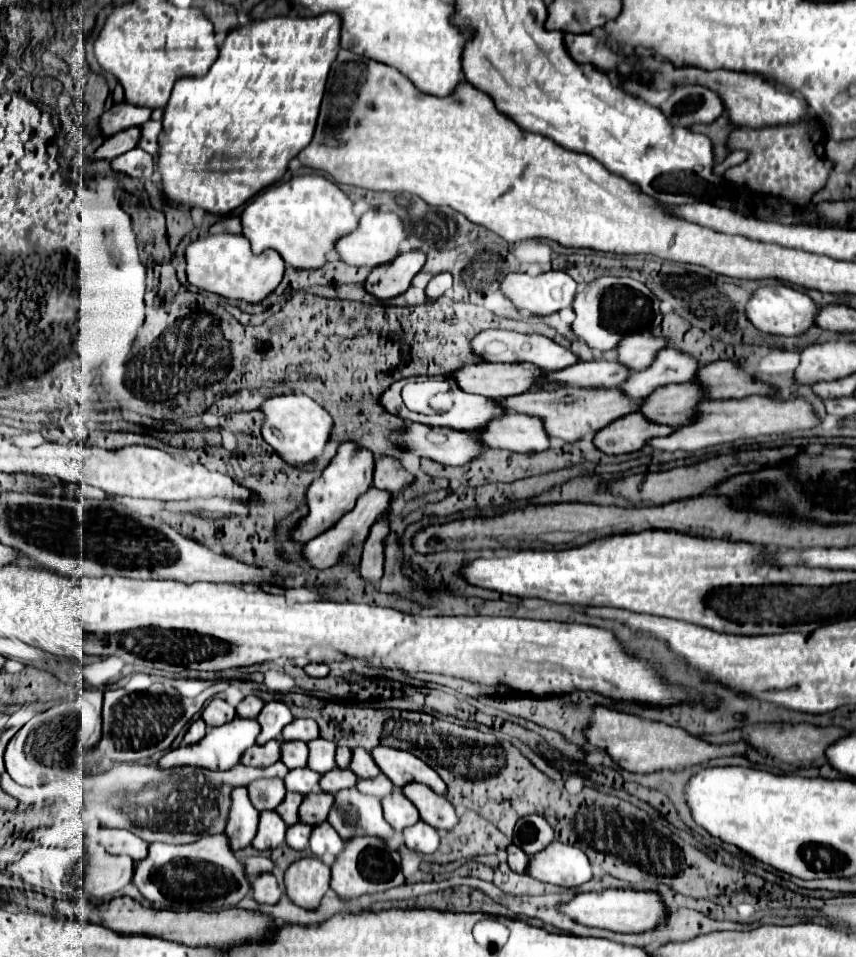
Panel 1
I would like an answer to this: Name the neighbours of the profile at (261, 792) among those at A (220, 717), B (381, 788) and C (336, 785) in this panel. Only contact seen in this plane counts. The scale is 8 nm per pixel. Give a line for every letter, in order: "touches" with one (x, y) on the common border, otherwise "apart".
A: apart
B: apart
C: apart

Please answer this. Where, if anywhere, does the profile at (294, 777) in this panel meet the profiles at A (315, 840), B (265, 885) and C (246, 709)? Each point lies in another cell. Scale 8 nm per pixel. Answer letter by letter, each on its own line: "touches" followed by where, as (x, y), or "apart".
A: apart
B: apart
C: apart

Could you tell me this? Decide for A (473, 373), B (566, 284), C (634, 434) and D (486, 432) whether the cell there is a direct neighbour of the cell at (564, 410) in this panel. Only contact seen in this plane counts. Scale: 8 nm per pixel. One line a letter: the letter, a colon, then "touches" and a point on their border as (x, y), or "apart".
A: touches (513, 394)
B: apart
C: touches (614, 420)
D: touches (535, 417)

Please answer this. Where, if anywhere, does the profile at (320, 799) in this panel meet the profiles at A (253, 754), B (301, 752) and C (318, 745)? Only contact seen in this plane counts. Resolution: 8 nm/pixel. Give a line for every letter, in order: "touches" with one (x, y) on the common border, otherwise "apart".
A: apart
B: apart
C: apart

